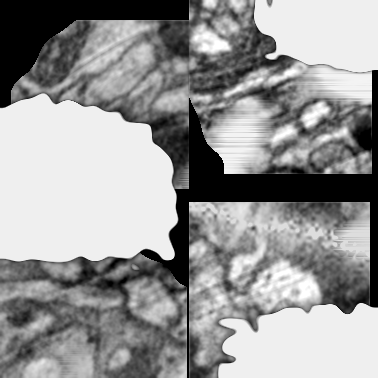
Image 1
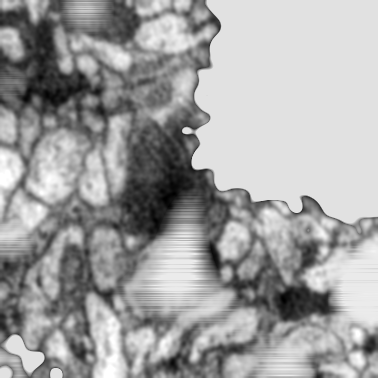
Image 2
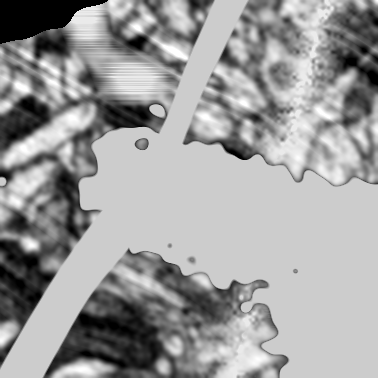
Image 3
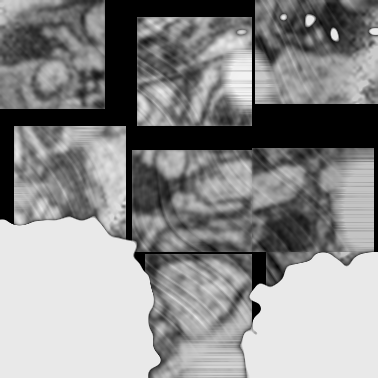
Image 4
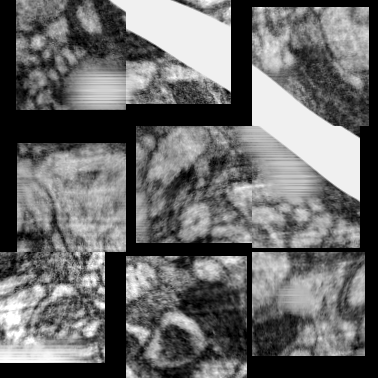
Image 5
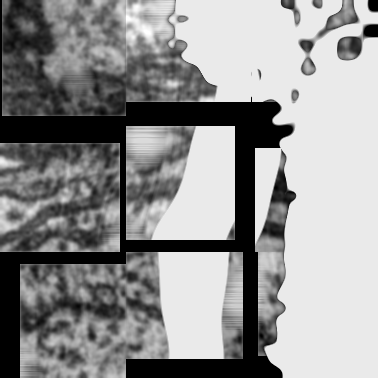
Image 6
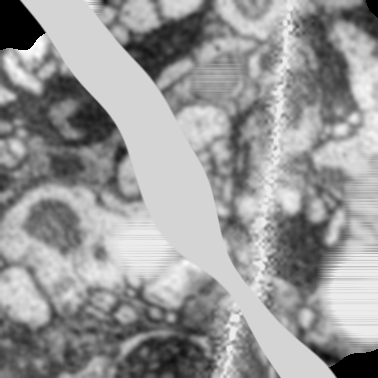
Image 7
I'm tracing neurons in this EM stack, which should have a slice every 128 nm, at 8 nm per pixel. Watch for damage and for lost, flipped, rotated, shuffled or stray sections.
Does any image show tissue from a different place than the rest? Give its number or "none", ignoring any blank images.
6

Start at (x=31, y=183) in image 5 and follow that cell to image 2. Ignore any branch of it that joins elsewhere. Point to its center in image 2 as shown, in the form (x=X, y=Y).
(x=2, y=121)

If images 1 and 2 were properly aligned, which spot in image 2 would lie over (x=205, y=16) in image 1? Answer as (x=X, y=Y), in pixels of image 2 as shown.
(x=96, y=356)

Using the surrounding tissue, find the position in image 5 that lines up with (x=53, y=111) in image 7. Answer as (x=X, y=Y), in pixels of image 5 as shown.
(x=124, y=58)

